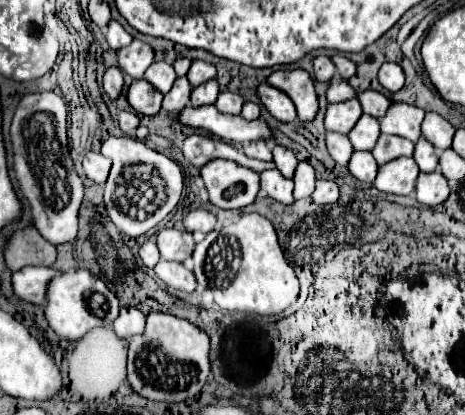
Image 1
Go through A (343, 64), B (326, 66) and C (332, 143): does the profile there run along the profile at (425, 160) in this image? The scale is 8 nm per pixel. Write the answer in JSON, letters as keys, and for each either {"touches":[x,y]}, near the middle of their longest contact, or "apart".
{"A":"apart","B":"apart","C":"apart"}

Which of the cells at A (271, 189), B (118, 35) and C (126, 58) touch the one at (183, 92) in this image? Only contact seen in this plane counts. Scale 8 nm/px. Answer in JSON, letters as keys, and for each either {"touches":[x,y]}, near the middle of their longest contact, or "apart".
{"A":"apart","B":"apart","C":"apart"}

